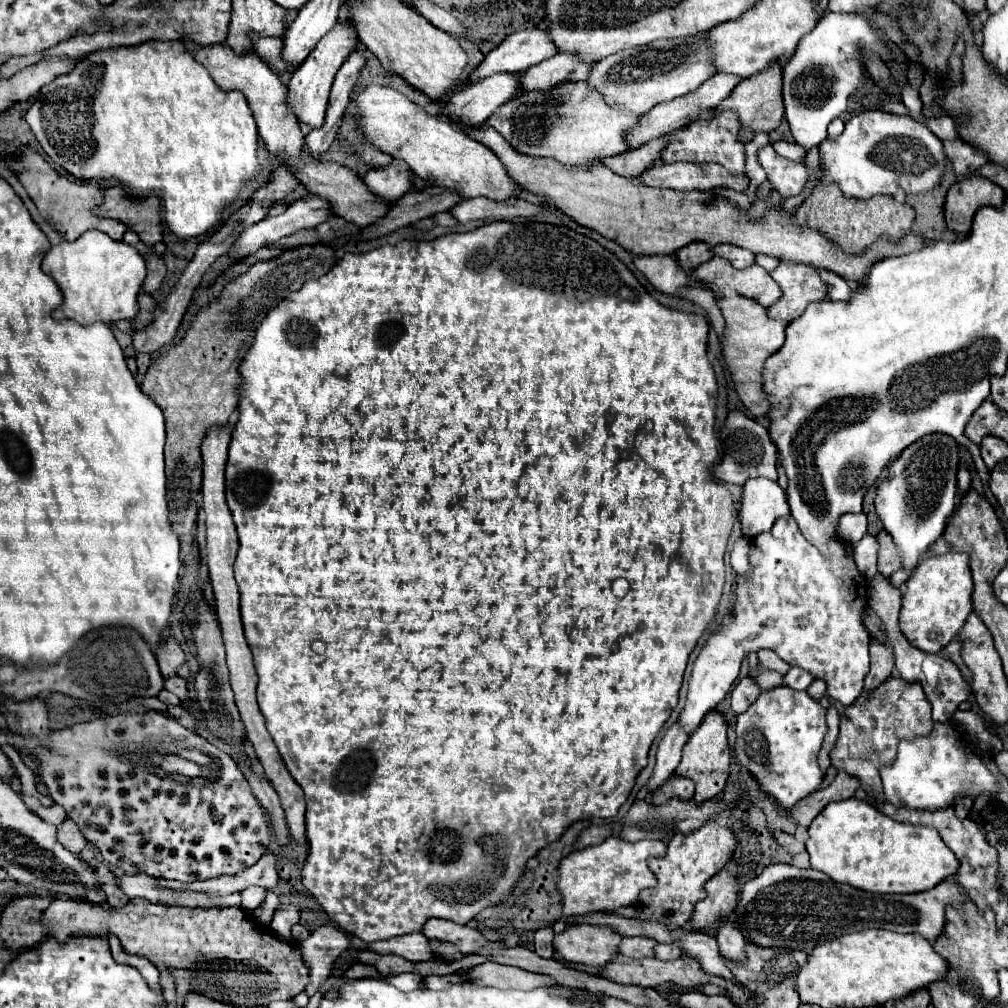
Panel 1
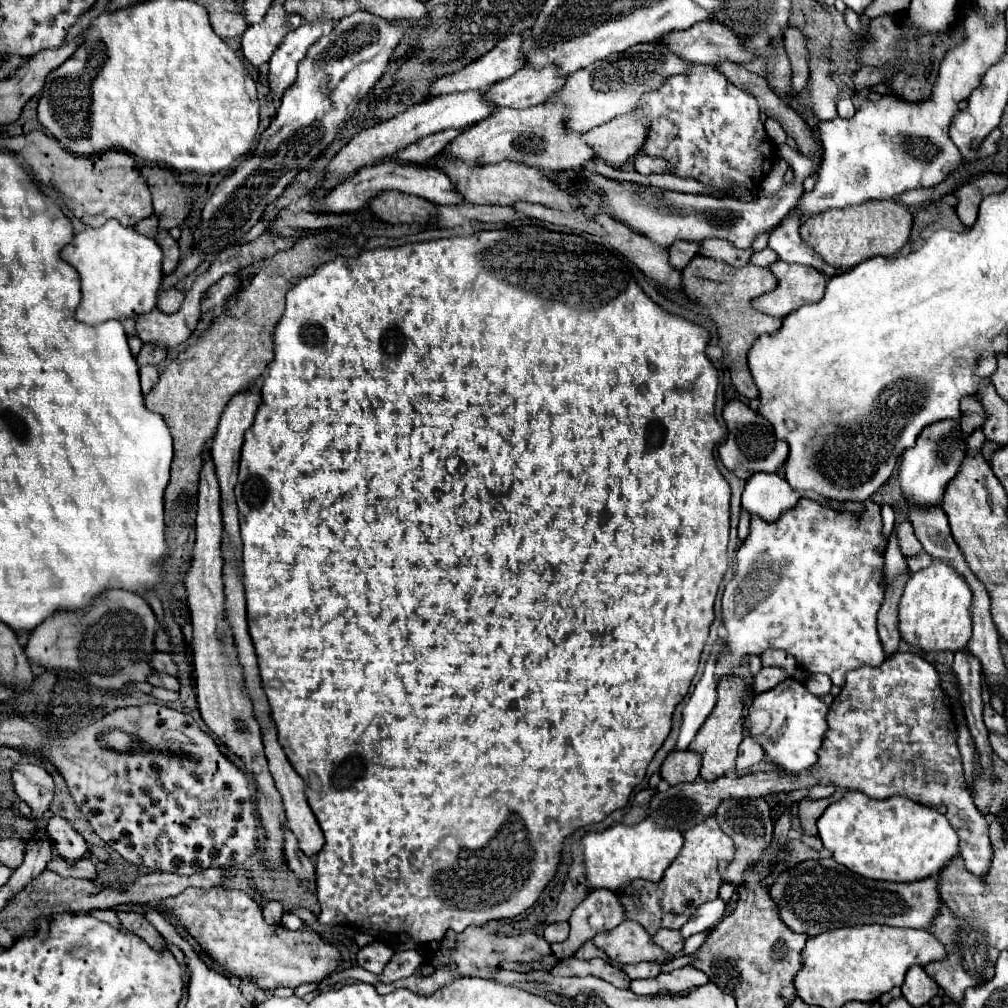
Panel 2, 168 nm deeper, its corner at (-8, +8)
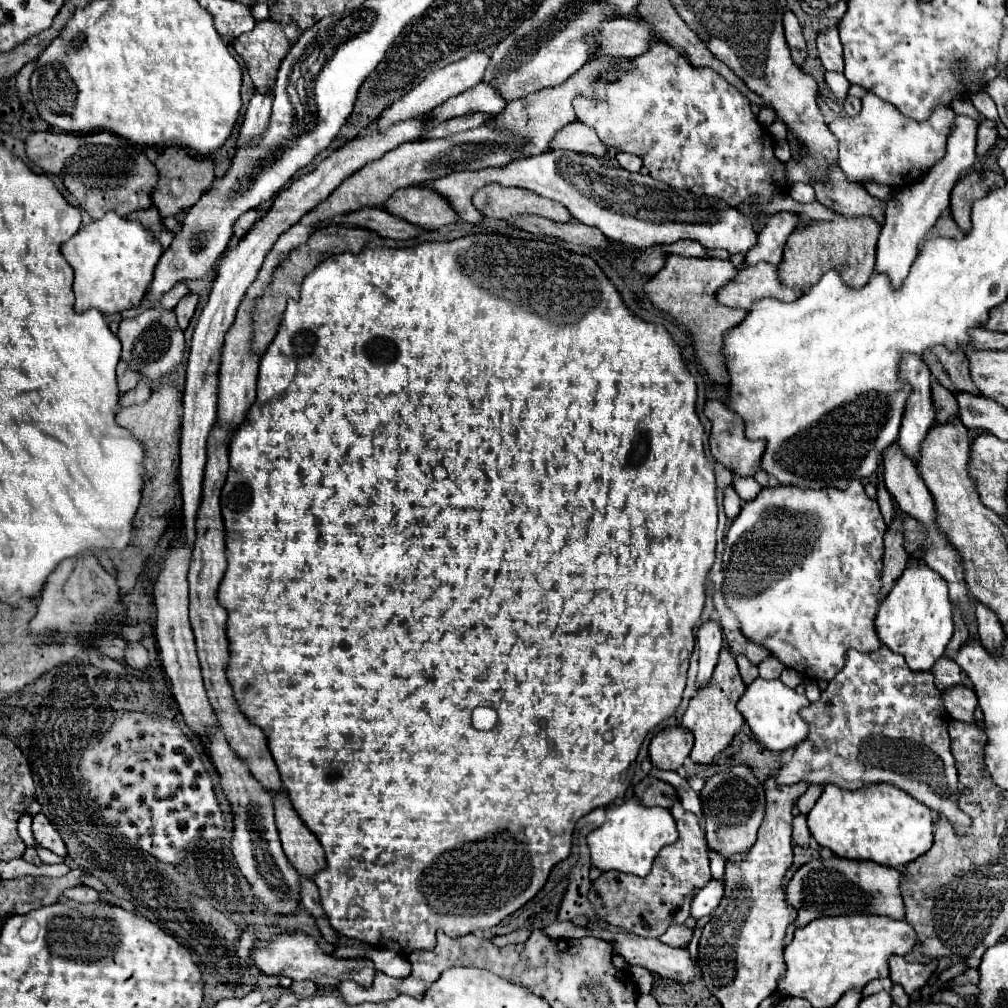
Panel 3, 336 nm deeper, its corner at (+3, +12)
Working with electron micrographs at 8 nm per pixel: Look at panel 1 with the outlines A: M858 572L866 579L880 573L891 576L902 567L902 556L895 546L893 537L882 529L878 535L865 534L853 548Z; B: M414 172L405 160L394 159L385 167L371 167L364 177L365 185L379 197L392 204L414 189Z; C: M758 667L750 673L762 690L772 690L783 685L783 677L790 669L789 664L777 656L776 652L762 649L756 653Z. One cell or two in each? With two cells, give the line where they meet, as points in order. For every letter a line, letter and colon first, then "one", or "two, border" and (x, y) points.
A: two, border (876, 535), (879, 546), (877, 550), (878, 572)
B: one
C: two, border (757, 667), (762, 670), (774, 670), (783, 675)

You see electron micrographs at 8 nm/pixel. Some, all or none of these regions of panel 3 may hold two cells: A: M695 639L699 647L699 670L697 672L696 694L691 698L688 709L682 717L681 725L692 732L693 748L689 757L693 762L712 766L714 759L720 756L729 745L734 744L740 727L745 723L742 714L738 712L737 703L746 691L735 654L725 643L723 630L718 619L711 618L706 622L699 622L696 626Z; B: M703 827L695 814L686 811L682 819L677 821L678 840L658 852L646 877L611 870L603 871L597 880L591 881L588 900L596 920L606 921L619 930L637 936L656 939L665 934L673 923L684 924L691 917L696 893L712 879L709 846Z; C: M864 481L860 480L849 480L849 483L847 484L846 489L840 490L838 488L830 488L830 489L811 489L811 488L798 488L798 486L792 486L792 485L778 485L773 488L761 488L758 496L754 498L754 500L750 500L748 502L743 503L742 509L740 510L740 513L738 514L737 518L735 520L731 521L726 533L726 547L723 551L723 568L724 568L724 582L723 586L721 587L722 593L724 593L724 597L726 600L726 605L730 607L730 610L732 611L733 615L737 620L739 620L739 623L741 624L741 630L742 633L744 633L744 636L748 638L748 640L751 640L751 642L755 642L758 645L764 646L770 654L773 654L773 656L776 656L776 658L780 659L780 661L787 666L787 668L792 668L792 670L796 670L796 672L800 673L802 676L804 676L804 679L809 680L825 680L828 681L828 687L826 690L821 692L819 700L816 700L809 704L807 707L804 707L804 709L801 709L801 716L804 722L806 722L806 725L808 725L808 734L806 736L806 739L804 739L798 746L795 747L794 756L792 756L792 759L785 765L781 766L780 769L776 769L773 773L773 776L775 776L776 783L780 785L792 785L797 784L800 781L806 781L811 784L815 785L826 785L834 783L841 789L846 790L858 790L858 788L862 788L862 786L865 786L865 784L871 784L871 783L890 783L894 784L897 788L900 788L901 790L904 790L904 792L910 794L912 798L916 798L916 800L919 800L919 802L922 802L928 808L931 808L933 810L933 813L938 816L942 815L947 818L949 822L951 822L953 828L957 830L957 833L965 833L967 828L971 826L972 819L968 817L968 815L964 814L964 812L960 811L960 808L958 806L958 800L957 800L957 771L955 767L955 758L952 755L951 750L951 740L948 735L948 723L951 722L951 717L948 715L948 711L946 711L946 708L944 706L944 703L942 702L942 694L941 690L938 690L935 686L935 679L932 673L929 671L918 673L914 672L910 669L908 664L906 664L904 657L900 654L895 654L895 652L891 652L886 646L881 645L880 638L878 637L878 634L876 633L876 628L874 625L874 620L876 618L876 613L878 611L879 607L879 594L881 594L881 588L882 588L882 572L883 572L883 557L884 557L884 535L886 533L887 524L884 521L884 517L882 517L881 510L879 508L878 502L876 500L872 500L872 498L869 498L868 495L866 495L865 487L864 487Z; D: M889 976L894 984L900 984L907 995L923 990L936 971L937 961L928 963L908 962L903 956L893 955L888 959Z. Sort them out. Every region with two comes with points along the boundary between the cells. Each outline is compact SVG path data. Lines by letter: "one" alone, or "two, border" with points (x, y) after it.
A: two, border (725, 645), (718, 654), (717, 662), (709, 679), (696, 691)
B: one
C: two, border (881, 645), (878, 649), (869, 651), (851, 648), (846, 653), (844, 665), (828, 681)
D: one

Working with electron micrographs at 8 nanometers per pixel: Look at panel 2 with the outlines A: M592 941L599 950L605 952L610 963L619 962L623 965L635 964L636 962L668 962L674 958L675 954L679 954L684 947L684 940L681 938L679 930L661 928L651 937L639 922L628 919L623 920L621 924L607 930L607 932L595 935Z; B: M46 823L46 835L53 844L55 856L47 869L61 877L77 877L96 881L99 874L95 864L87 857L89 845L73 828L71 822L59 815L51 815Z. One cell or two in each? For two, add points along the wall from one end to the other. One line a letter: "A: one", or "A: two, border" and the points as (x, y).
A: two, border (652, 937), (651, 940), (659, 948), (673, 955)
B: two, border (56, 855), (68, 861), (75, 861), (86, 856)

